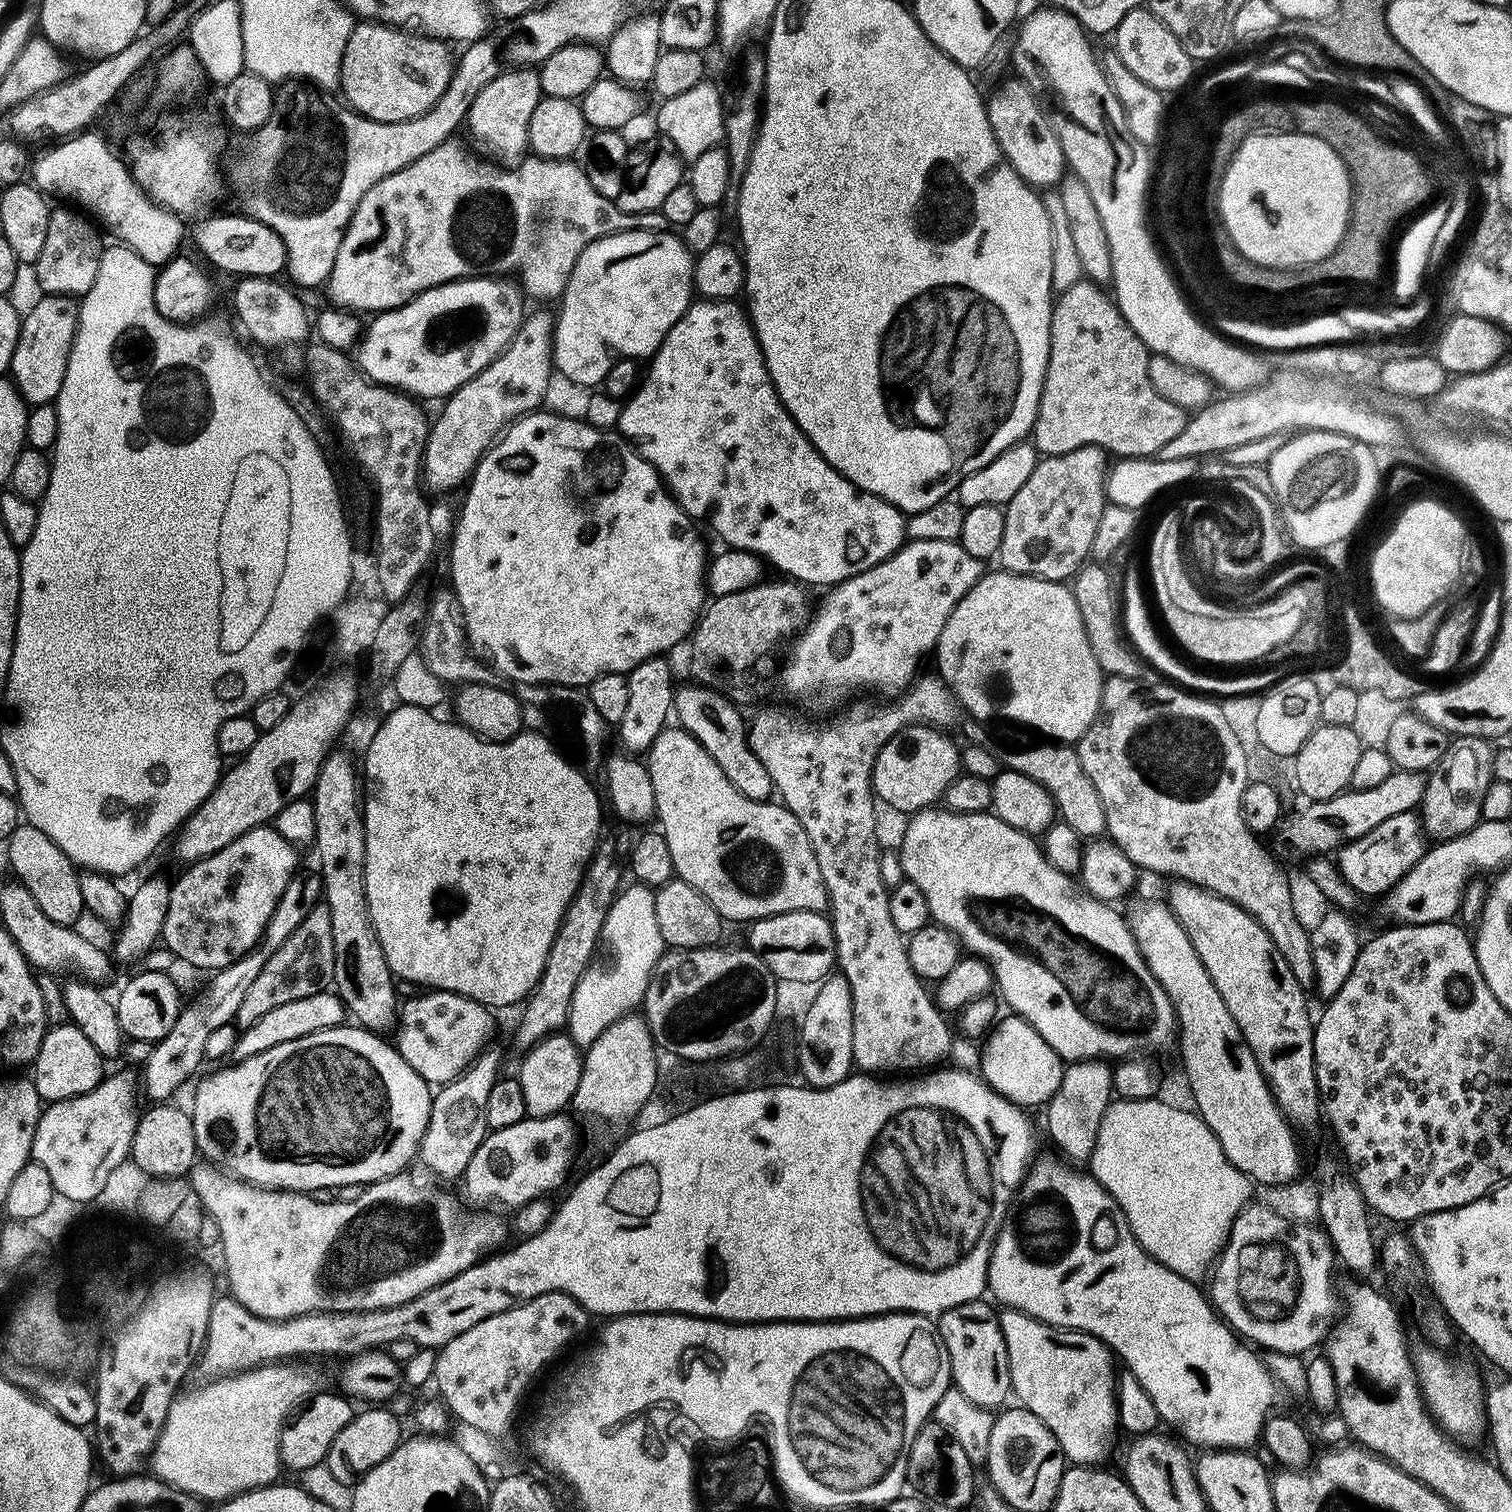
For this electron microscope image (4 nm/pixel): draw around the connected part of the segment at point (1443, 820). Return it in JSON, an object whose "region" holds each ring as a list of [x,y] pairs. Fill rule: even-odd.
{"region":[[[1460,734],[1449,743],[1442,758],[1427,773],[1424,796],[1418,810],[1425,833],[1433,841],[1453,840],[1466,834],[1482,819],[1482,798],[1492,785],[1492,754],[1494,744],[1480,736]],[[1433,836],[1433,837],[1432,837]]]}

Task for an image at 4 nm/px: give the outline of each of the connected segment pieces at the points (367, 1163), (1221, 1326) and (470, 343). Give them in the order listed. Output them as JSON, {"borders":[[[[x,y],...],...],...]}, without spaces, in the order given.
{"borders":[[[[341,1026],[322,1029],[320,1032],[282,1042],[265,1052],[254,1054],[239,1062],[229,1063],[229,1068],[220,1068],[213,1076],[208,1076],[196,1088],[190,1115],[194,1126],[194,1138],[199,1155],[231,1175],[245,1180],[247,1184],[257,1184],[260,1188],[271,1188],[281,1192],[302,1192],[320,1194],[323,1188],[348,1188],[351,1184],[367,1186],[377,1184],[387,1176],[396,1176],[405,1171],[408,1164],[419,1153],[420,1143],[430,1118],[433,1089],[418,1073],[400,1057],[399,1052],[383,1035],[376,1035],[361,1026]]],[[[1044,1156],[1040,1161],[1037,1159],[1029,1167],[1018,1193],[1020,1213],[1016,1217],[1013,1215],[1011,1218],[1005,1219],[1004,1224],[1000,1228],[1000,1233],[996,1235],[996,1243],[992,1246],[990,1262],[988,1263],[987,1291],[990,1296],[992,1292],[993,1298],[991,1297],[991,1299],[997,1305],[1004,1304],[1000,1306],[1005,1309],[1013,1308],[1019,1312],[1025,1312],[1027,1316],[1041,1320],[1043,1324],[1051,1324],[1054,1328],[1067,1328],[1073,1332],[1088,1332],[1092,1336],[1097,1336],[1103,1344],[1108,1345],[1109,1349],[1119,1359],[1120,1356],[1124,1359],[1123,1367],[1127,1371],[1132,1372],[1134,1378],[1138,1378],[1138,1382],[1142,1382],[1142,1390],[1146,1390],[1146,1394],[1150,1394],[1161,1421],[1165,1425],[1173,1424],[1181,1432],[1179,1435],[1189,1445],[1191,1445],[1190,1443],[1197,1444],[1197,1449],[1200,1450],[1247,1449],[1252,1436],[1259,1437],[1261,1435],[1264,1421],[1269,1413],[1273,1411],[1272,1403],[1276,1400],[1276,1392],[1278,1393],[1278,1385],[1273,1380],[1272,1373],[1268,1371],[1265,1361],[1261,1357],[1259,1360],[1255,1356],[1257,1353],[1224,1323],[1216,1309],[1212,1307],[1209,1297],[1201,1289],[1200,1293],[1196,1289],[1199,1287],[1193,1281],[1182,1278],[1178,1274],[1174,1274],[1174,1270],[1162,1266],[1162,1262],[1155,1260],[1136,1241],[1134,1234],[1130,1230],[1130,1222],[1126,1222],[1126,1214],[1122,1214],[1118,1202],[1114,1202],[1112,1195],[1096,1181],[1095,1176],[1087,1171],[1084,1171],[1085,1173],[1075,1172],[1077,1169],[1071,1163],[1065,1162],[1060,1158],[1057,1159],[1055,1160],[1052,1156]]],[[[472,276],[468,280],[451,280],[448,284],[439,284],[436,288],[423,291],[422,294],[416,295],[410,302],[403,304],[401,307],[392,308],[388,312],[377,313],[371,320],[369,326],[365,327],[362,334],[362,339],[356,348],[355,361],[362,373],[367,378],[377,384],[389,387],[410,395],[411,397],[423,400],[444,400],[461,388],[470,378],[474,378],[485,369],[490,362],[500,356],[502,350],[512,341],[514,334],[520,329],[521,322],[526,315],[524,309],[524,300],[526,301],[525,293],[521,285],[512,278],[497,278],[494,276]]]]}

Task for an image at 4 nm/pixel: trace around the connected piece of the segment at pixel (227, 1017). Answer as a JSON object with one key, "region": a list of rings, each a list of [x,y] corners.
{"region":[[[297,871],[292,881],[282,890],[282,898],[278,898],[278,906],[266,926],[264,935],[259,944],[252,948],[242,958],[238,958],[233,964],[227,964],[225,968],[215,969],[211,973],[212,981],[208,989],[197,1000],[192,1000],[181,1007],[178,1014],[178,1022],[174,1022],[170,1034],[166,1038],[153,1043],[153,1053],[148,1061],[142,1065],[142,1088],[148,1091],[149,1101],[164,1102],[176,1092],[179,1084],[184,1084],[200,1068],[204,1055],[208,1052],[208,1043],[212,1035],[219,1028],[231,1025],[236,1018],[238,1006],[242,1006],[242,998],[246,998],[246,990],[254,986],[254,978],[262,974],[262,966],[266,966],[266,958],[274,954],[274,950],[285,947],[295,937],[298,926],[321,903],[324,895],[324,884],[319,871]]]}

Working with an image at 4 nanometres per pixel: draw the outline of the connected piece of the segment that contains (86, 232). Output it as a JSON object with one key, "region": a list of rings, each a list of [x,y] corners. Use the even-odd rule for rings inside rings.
{"region":[[[53,207],[50,226],[46,226],[46,243],[42,246],[42,254],[38,254],[34,265],[34,284],[50,296],[82,298],[94,286],[94,278],[98,278],[102,251],[100,236],[96,233],[98,228],[87,215],[76,212],[71,212],[68,208]]]}

